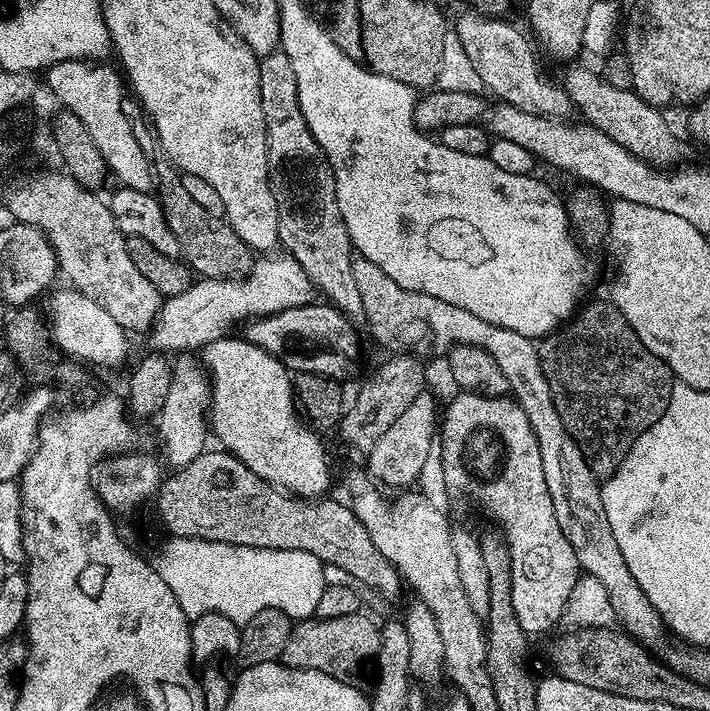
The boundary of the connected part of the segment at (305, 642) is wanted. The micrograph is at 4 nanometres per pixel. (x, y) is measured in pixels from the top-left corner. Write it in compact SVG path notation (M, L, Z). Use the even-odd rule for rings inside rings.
M356 612L344 617L309 618L293 623L279 663L288 668L318 670L339 680L355 681L355 676L375 661L380 649L380 628L364 615Z

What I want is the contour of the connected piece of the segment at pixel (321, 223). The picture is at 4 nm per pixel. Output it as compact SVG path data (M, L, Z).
M283 50L274 51L269 56L263 57L263 59L260 60L260 97L262 98L262 114L264 115L266 130L268 131L268 166L270 169L270 180L274 185L276 203L280 205L280 244L283 245L283 247L288 247L285 248L287 255L293 256L294 259L300 263L302 268L306 270L306 274L312 280L313 285L315 285L319 291L321 288L321 290L328 295L325 296L327 303L344 313L345 316L357 318L356 316L363 314L364 307L366 308L366 301L364 299L364 293L360 291L360 280L358 276L352 273L352 256L354 257L354 249L352 246L352 239L348 237L346 222L342 218L340 207L338 206L336 179L332 173L332 167L328 165L328 159L324 157L324 151L318 146L318 142L314 138L314 134L306 122L306 118L302 118L302 106L298 98L298 78L294 76L294 62L283 52Z

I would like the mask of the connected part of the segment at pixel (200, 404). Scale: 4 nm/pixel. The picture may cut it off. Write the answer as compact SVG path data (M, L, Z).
M180 354L175 357L174 367L172 370L172 381L170 382L170 390L166 394L164 404L160 407L158 413L158 421L160 420L160 440L164 443L164 460L163 463L169 464L169 469L179 470L190 462L194 462L194 458L198 458L206 450L204 444L210 440L210 405L212 402L212 385L210 383L209 373L206 371L203 363L199 359L196 360L192 354Z

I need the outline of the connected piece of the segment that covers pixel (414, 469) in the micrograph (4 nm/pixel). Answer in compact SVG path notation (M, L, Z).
M428 390L420 392L418 398L414 398L414 402L406 406L405 412L390 425L390 430L386 430L386 434L382 434L382 438L378 438L376 445L367 453L369 468L367 471L381 485L393 484L394 487L400 488L396 490L404 490L407 489L404 488L407 484L412 484L419 478L420 471L423 470L424 463L432 452L432 439L435 441L438 436L436 400L430 392Z

